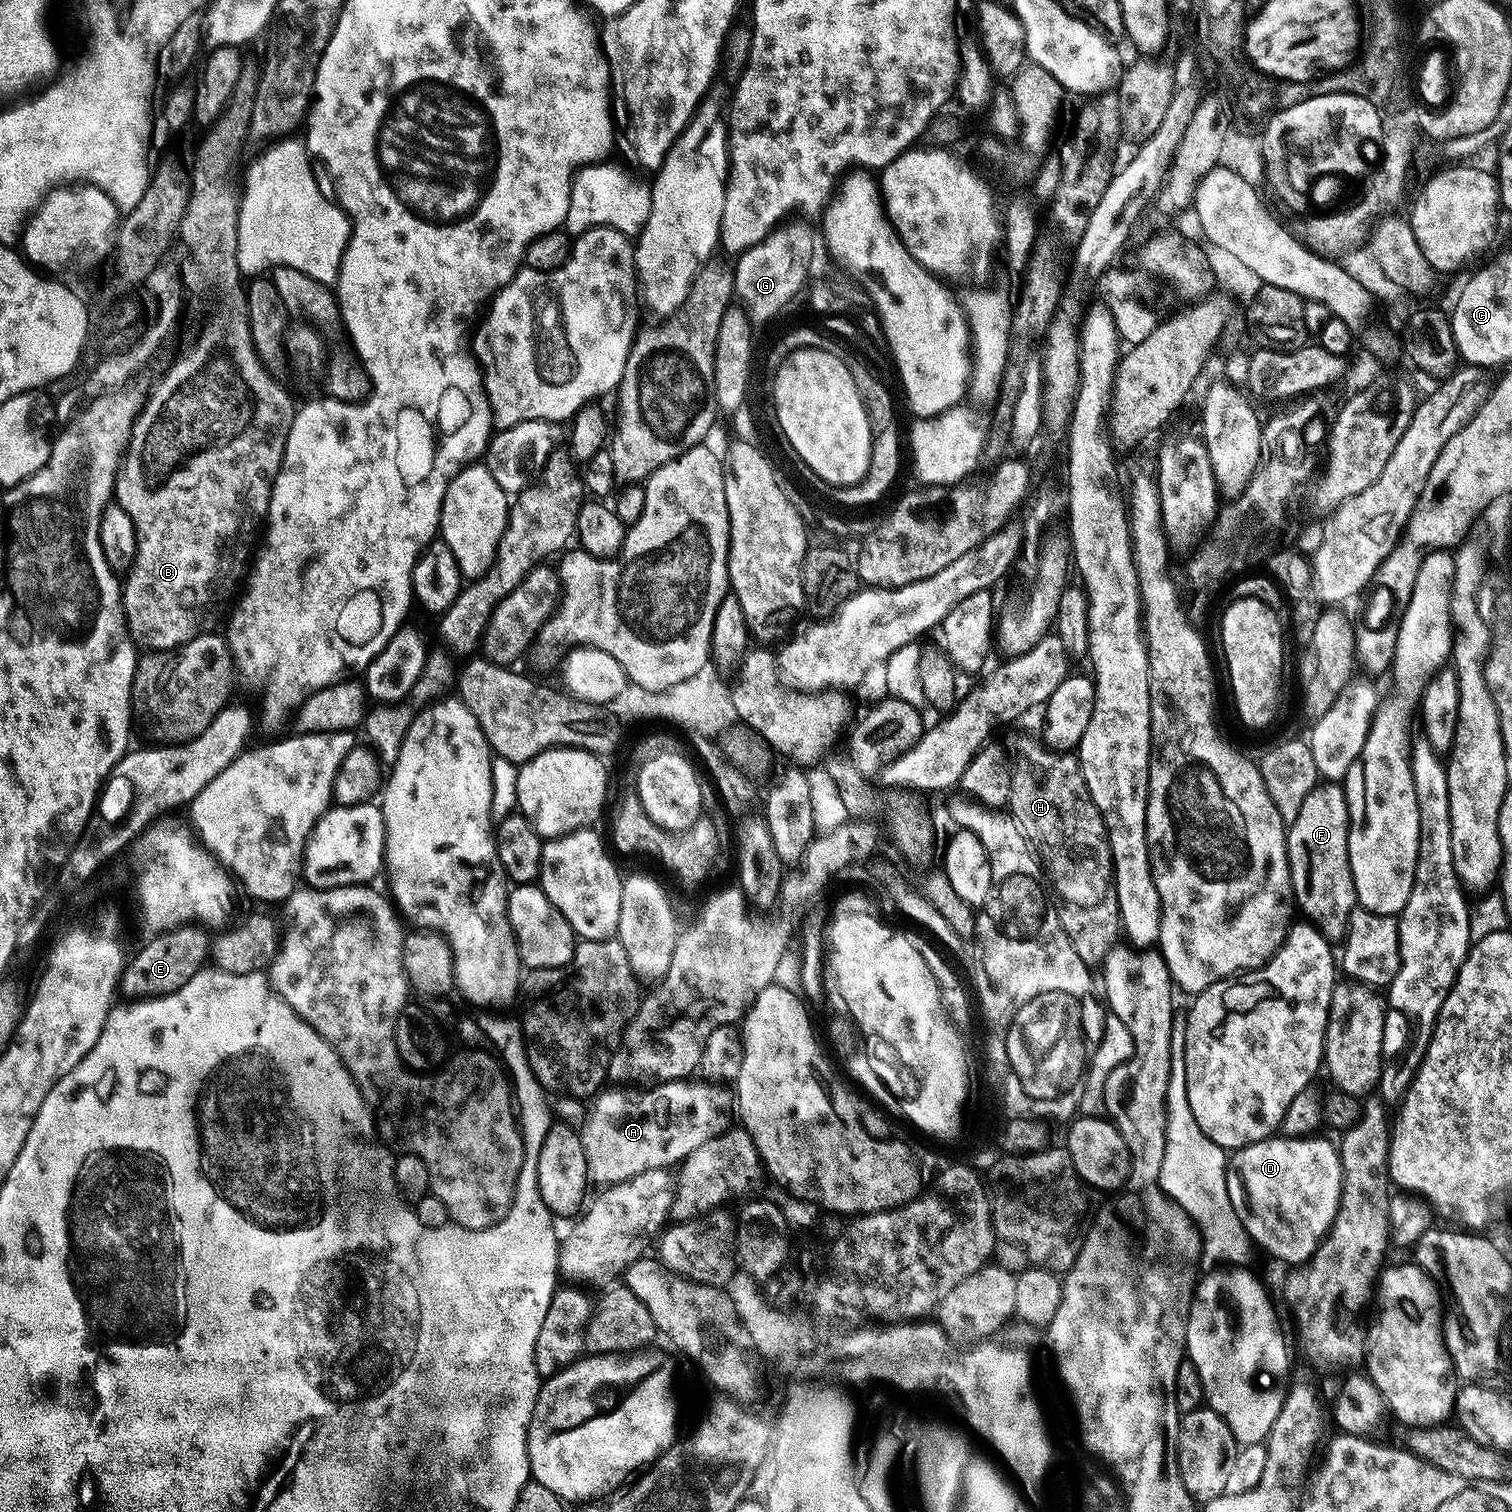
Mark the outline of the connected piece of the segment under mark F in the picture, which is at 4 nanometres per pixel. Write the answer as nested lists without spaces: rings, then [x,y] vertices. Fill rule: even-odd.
[[[1336,782],[1317,783],[1316,788],[1310,790],[1302,802],[1298,818],[1287,825],[1286,831],[1295,907],[1305,907],[1303,919],[1313,924],[1329,942],[1343,941],[1348,934],[1350,914],[1358,907],[1354,874],[1350,870],[1348,803],[1343,787]],[[1324,880],[1332,880],[1332,904],[1316,904],[1324,892]]]

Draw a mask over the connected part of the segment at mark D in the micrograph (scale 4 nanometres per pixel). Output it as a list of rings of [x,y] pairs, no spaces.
[[[1273,1135],[1266,1140],[1247,1144],[1245,1148],[1235,1149],[1230,1164],[1234,1176],[1240,1179],[1240,1188],[1244,1191],[1244,1200],[1248,1209],[1240,1212],[1240,1221],[1252,1237],[1253,1245],[1265,1248],[1272,1256],[1277,1256],[1288,1266],[1304,1266],[1311,1260],[1320,1244],[1332,1229],[1334,1218],[1338,1214],[1344,1171],[1340,1154],[1335,1143],[1320,1138],[1301,1138],[1299,1136]]]

